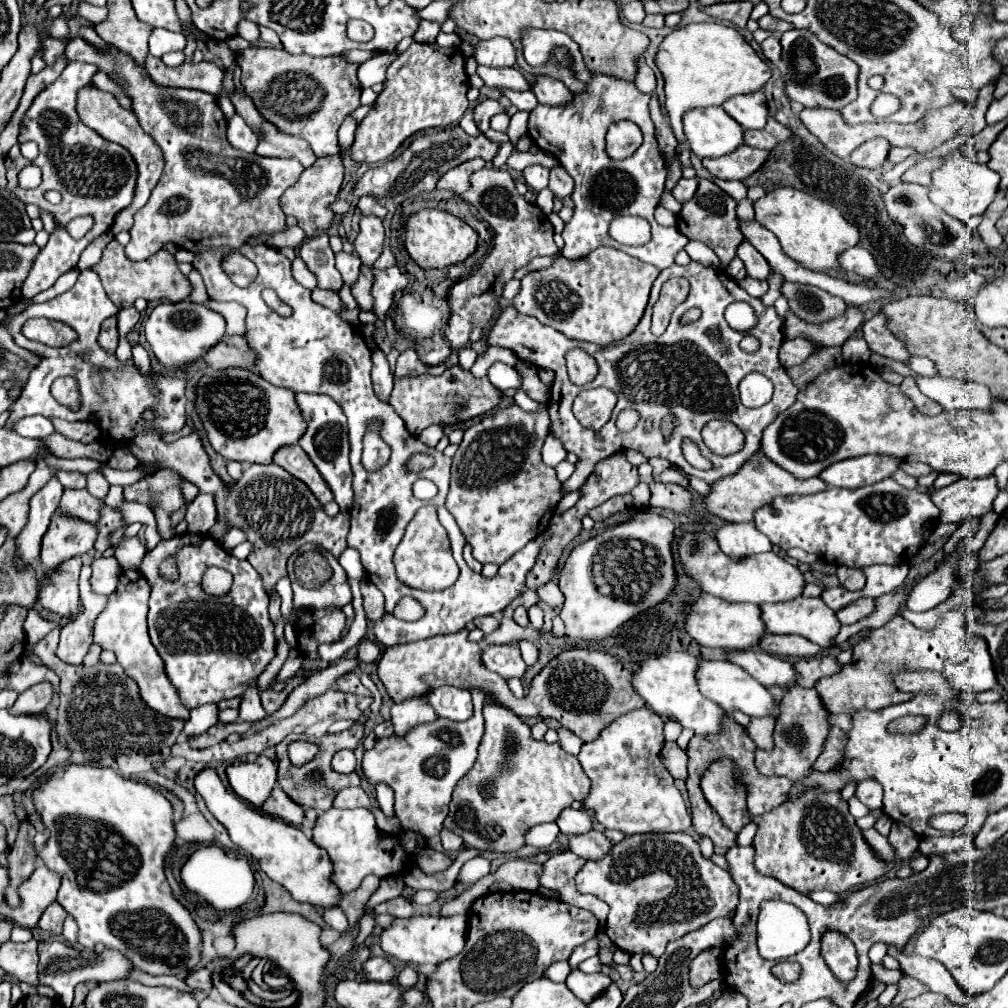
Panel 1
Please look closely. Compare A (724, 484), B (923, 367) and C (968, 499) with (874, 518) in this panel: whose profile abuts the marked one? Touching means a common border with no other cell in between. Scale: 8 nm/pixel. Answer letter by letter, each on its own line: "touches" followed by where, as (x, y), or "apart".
A: touches (786, 496)
B: apart
C: touches (935, 504)

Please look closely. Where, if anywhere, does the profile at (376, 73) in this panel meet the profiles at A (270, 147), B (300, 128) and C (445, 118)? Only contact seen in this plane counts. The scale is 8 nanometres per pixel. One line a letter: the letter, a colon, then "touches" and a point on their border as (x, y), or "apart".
A: apart
B: touches (358, 78)
C: touches (395, 59)

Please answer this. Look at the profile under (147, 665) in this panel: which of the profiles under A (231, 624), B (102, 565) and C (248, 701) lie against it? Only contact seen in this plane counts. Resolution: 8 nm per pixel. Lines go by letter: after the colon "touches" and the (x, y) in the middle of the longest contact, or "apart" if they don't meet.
A: touches (155, 647)
B: touches (117, 583)
C: apart

